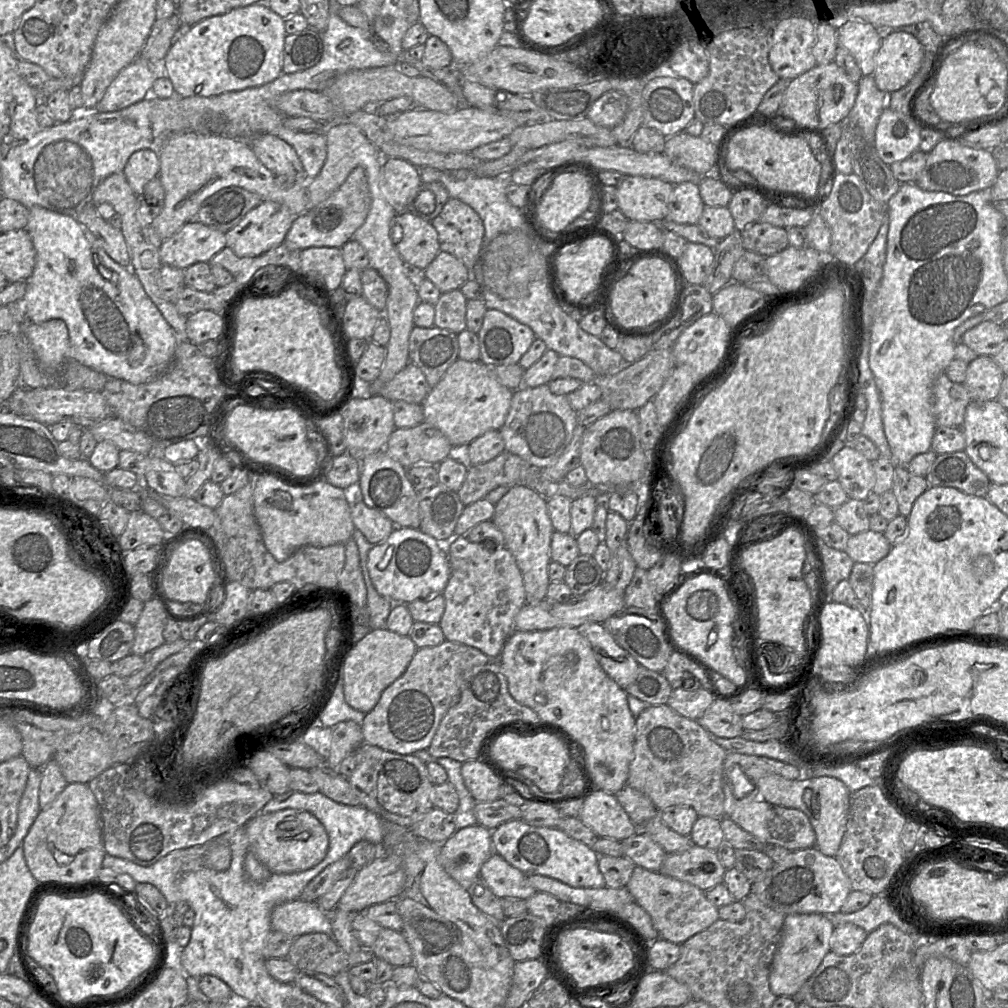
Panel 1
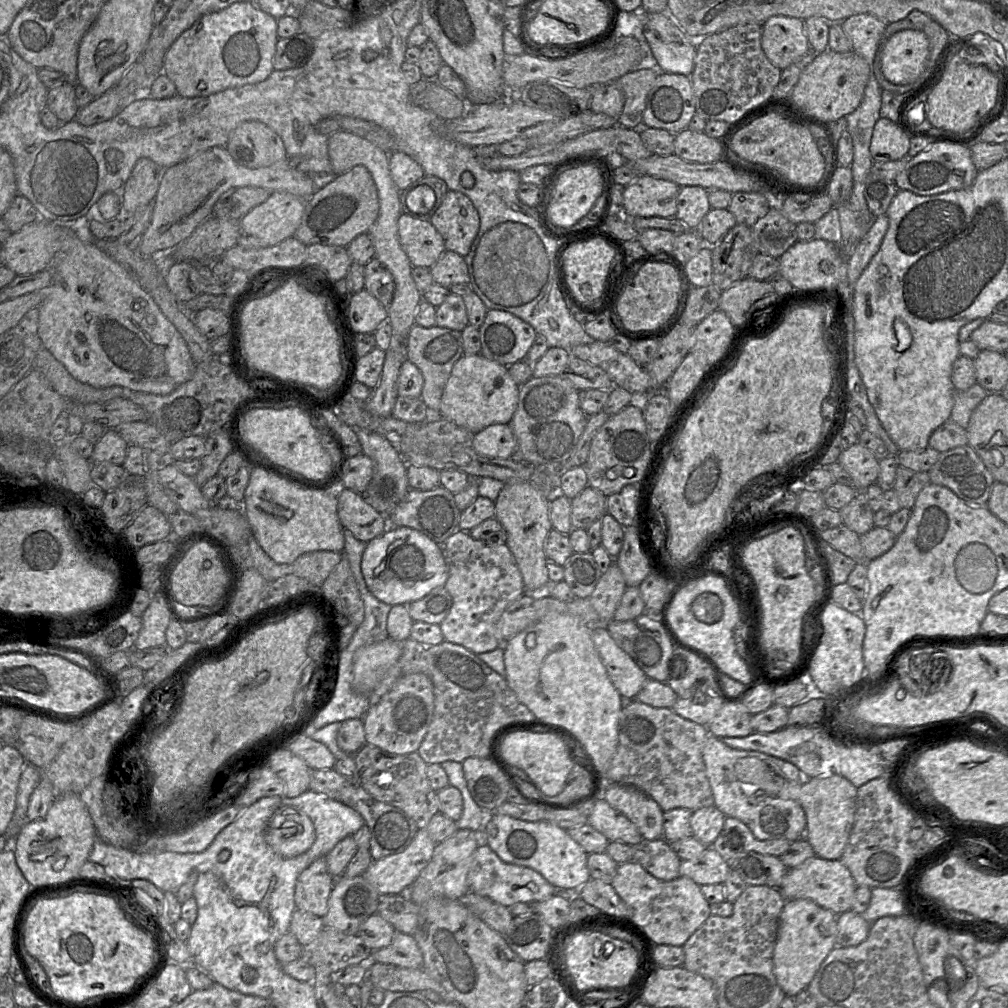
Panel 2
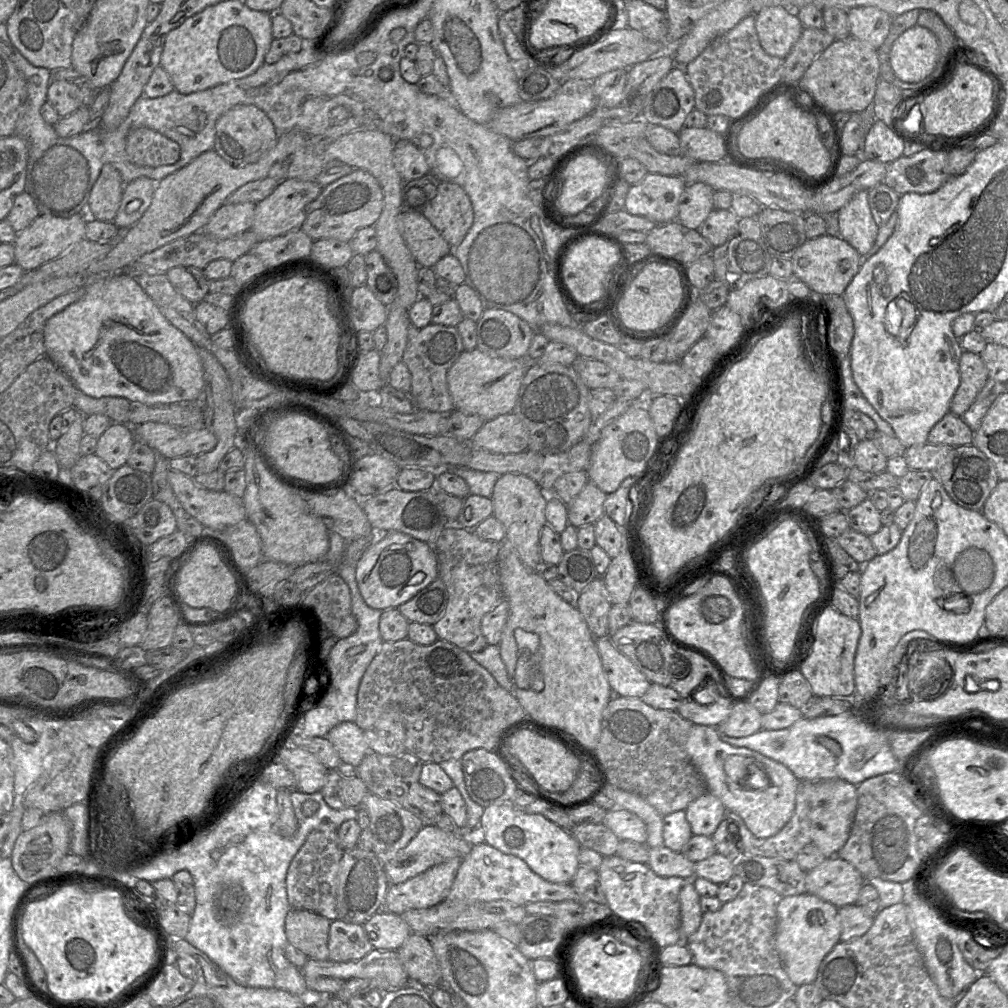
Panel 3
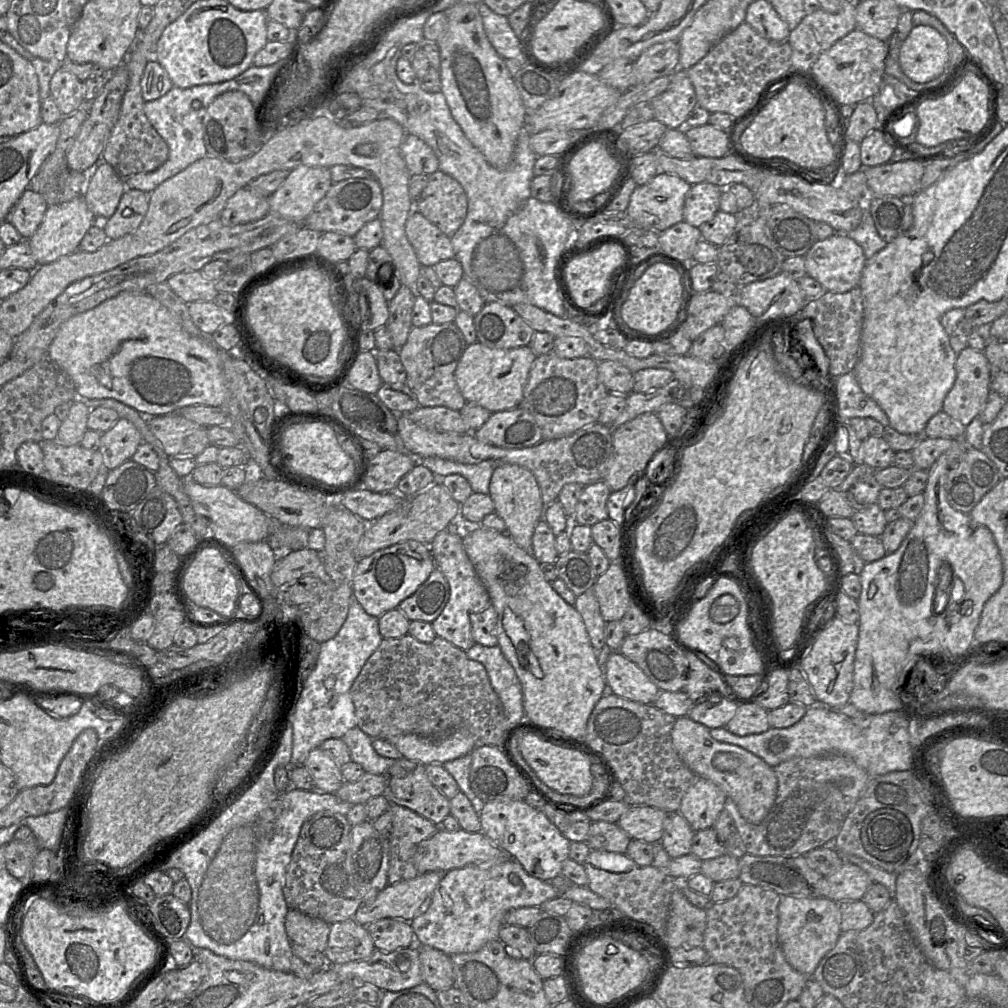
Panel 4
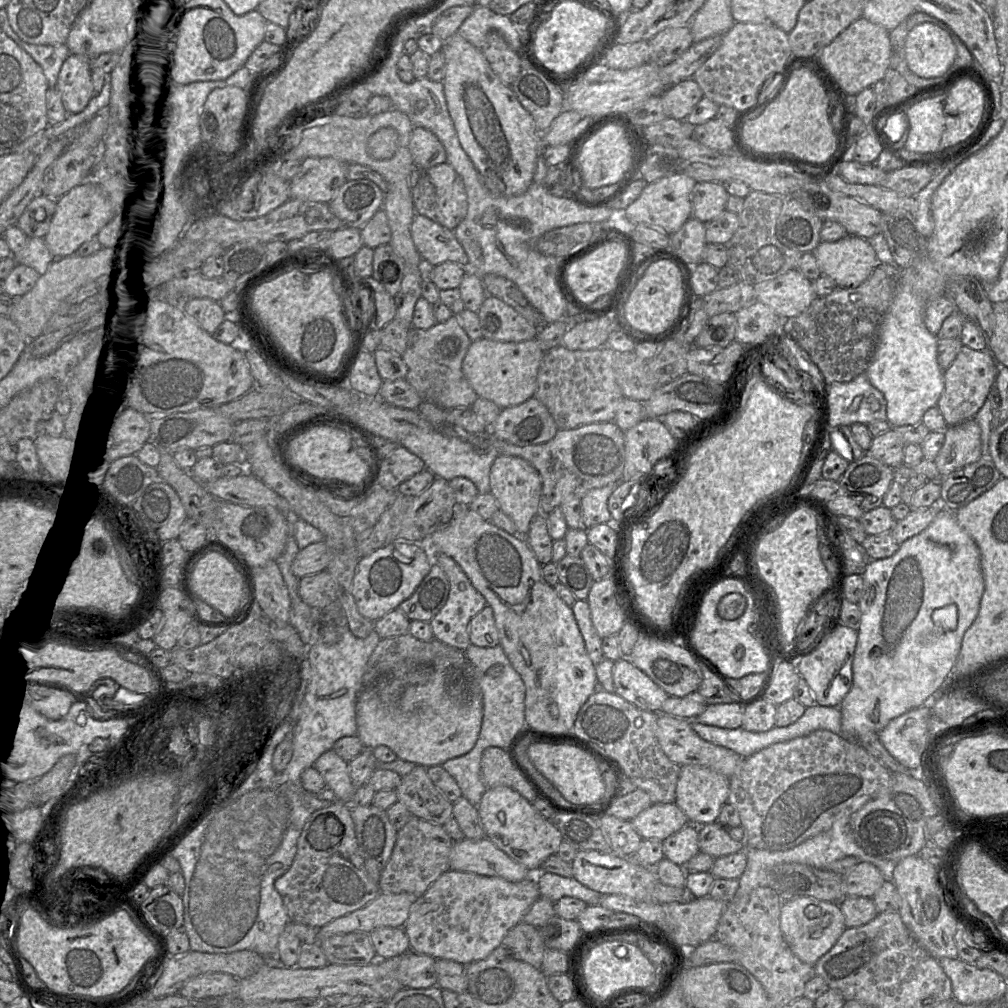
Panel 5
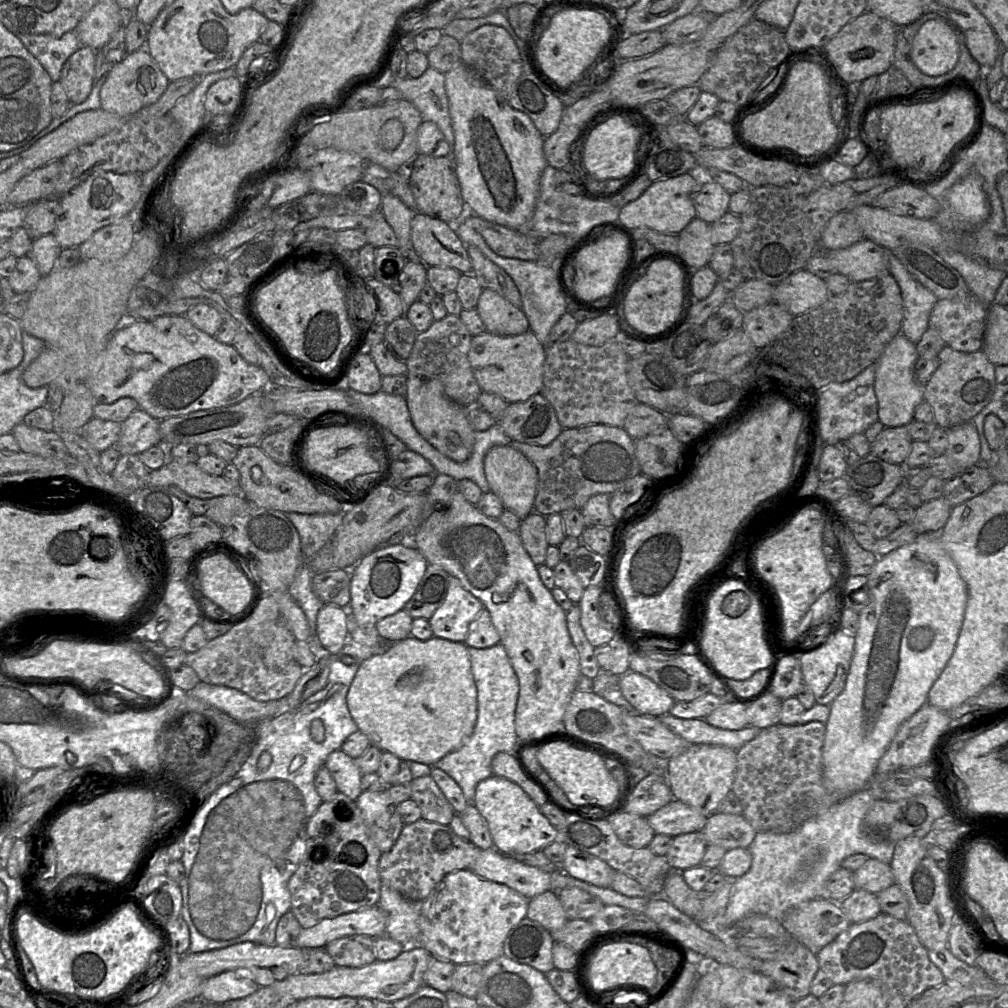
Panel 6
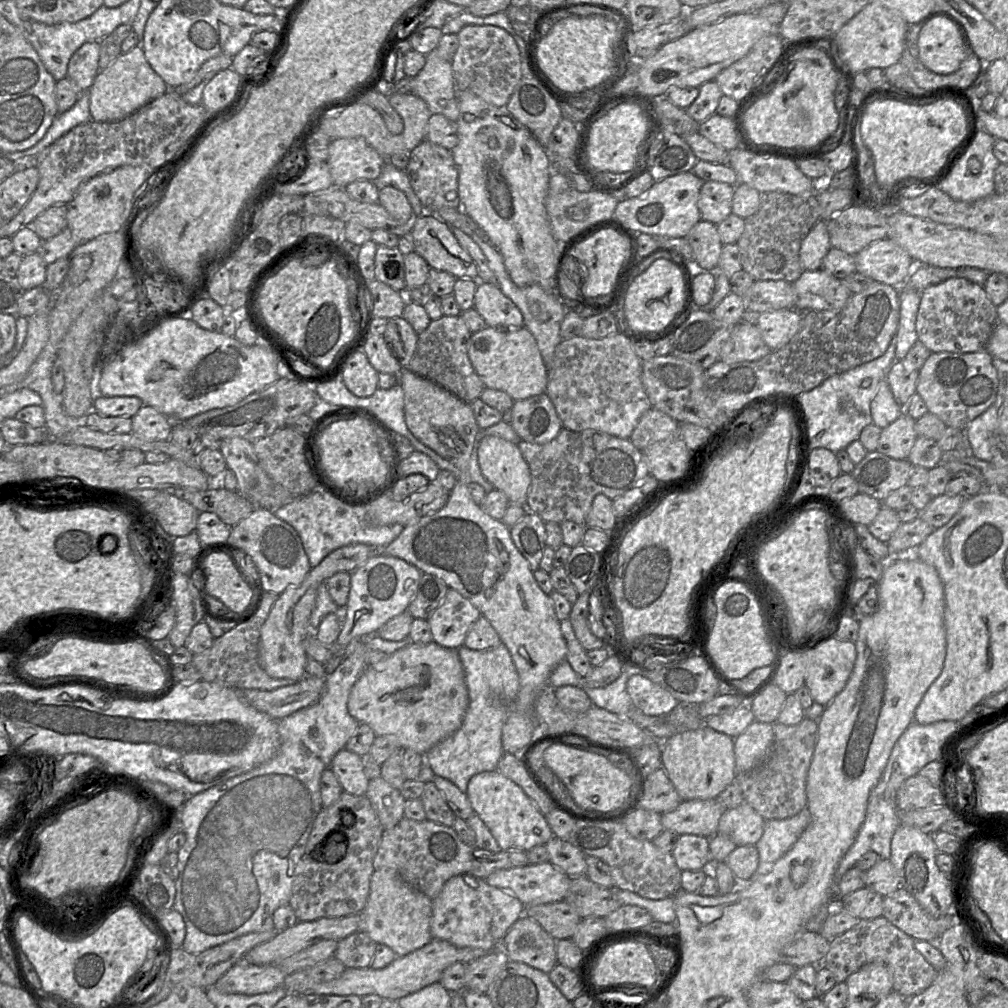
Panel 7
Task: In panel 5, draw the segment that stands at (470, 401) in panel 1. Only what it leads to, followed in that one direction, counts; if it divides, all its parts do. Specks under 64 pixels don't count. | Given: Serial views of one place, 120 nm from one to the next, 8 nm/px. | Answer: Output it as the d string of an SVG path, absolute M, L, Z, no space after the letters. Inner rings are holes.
M481 337L469 345L462 362L462 371L478 397L491 400L503 409L521 404L534 396L543 355L544 351L536 338L506 342Z

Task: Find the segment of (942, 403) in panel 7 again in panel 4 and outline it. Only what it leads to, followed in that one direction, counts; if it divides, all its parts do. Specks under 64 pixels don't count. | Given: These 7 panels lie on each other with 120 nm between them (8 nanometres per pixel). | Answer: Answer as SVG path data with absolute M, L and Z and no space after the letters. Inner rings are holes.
M963 349L956 360L956 380L942 411L967 427L985 407L991 383L989 362L983 351Z

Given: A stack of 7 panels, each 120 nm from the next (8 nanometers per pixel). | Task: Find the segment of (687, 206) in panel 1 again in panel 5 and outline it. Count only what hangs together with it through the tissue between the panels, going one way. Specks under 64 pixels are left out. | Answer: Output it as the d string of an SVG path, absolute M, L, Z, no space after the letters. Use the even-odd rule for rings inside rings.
M697 182L692 191L692 217L706 223L726 210L729 193L721 182Z

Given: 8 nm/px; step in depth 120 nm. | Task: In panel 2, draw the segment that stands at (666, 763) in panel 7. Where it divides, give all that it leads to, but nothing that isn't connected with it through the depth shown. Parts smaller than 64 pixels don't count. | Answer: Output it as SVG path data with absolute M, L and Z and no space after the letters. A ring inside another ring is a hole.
M715 805L692 812L692 835L706 847L711 847L722 833L726 816Z

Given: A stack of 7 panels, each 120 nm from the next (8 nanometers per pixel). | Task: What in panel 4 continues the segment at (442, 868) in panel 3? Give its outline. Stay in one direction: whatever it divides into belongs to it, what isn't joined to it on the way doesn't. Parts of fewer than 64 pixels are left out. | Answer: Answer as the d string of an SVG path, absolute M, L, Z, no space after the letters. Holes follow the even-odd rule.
M430 871L417 877L387 885L370 903L362 904L355 912L353 919L362 926L383 918L394 918L411 921L418 913L421 905L431 896L445 872Z

